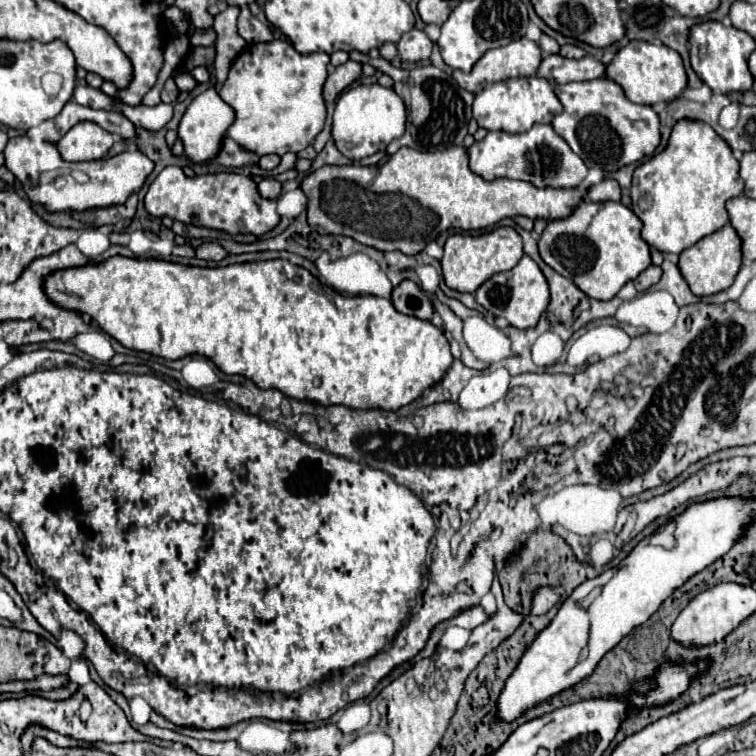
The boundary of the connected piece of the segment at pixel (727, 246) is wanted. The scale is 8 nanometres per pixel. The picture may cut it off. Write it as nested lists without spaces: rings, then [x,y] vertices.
[[[726,224],[720,230],[704,236],[694,246],[680,252],[680,260],[678,260],[678,268],[684,276],[684,280],[688,282],[690,290],[696,296],[710,296],[710,294],[716,294],[720,290],[726,290],[734,282],[734,278],[740,270],[740,264],[742,264],[740,238],[730,224]]]

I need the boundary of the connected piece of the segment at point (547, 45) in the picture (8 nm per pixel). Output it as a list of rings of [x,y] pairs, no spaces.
[[[542,34],[542,36],[540,36],[540,40],[538,40],[538,46],[540,46],[540,50],[542,50],[542,54],[544,54],[544,56],[548,56],[548,54],[556,54],[556,52],[560,50],[558,42],[556,42],[554,38],[546,36],[546,34]]]

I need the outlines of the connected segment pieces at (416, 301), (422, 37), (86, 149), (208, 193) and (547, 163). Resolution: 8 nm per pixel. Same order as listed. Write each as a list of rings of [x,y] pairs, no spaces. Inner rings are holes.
[[[404,280],[392,290],[392,304],[398,312],[416,316],[420,320],[432,320],[432,314],[434,314],[434,308],[432,308],[428,296],[412,280]]]
[[[416,28],[406,32],[396,46],[398,46],[400,58],[406,62],[422,62],[432,52],[430,38],[422,30],[416,30]]]
[[[78,122],[58,142],[58,150],[68,162],[100,160],[114,144],[114,136],[94,122]]]
[[[168,166],[158,174],[158,178],[148,188],[144,206],[152,216],[158,218],[170,216],[172,220],[180,220],[184,224],[218,228],[228,232],[230,236],[234,234],[262,236],[280,222],[280,216],[276,212],[276,200],[262,198],[258,194],[256,182],[250,176],[234,172],[218,172],[188,178],[182,172],[182,168]]]
[[[534,124],[528,132],[506,134],[488,132],[484,140],[474,142],[468,150],[470,170],[484,180],[512,178],[530,182],[536,188],[576,188],[586,178],[586,164],[568,148],[566,140],[554,132],[550,124]]]

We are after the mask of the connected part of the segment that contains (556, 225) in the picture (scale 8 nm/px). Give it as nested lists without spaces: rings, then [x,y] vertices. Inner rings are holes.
[[[582,200],[576,208],[572,208],[570,216],[548,222],[546,230],[542,232],[542,236],[538,240],[538,248],[540,248],[542,260],[550,268],[554,268],[558,274],[568,276],[586,296],[596,298],[596,300],[612,300],[616,296],[616,292],[628,280],[634,280],[642,270],[646,270],[652,264],[650,246],[642,240],[640,230],[642,230],[640,218],[624,204],[610,202],[610,200],[606,200],[606,202]]]

